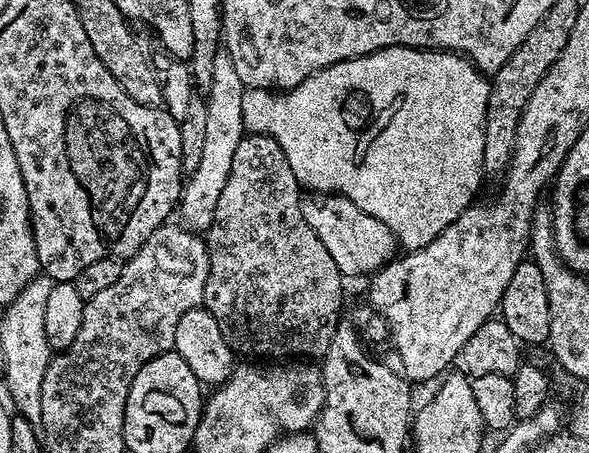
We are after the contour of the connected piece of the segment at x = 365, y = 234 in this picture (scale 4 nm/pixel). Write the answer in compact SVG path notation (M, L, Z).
M332 193L321 199L324 200L317 207L305 205L302 217L306 217L310 229L318 233L318 241L326 245L326 250L329 251L330 257L334 257L334 265L338 265L341 275L368 277L397 258L396 235L386 224L378 221L378 217L370 217L370 213L358 209L358 205L354 205L354 201L344 195Z

